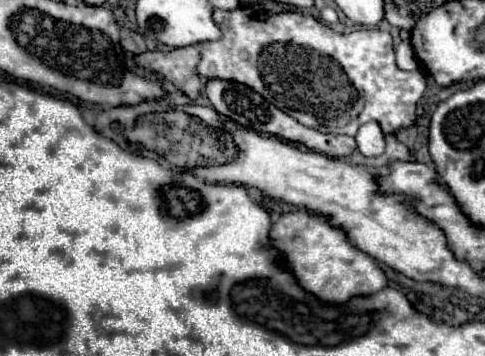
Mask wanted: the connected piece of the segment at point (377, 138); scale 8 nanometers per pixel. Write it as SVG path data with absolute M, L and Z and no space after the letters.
M374 122L360 126L360 130L356 134L356 142L358 142L358 150L364 156L380 156L386 148L386 136L384 136L382 128L378 128L378 124L374 124Z

